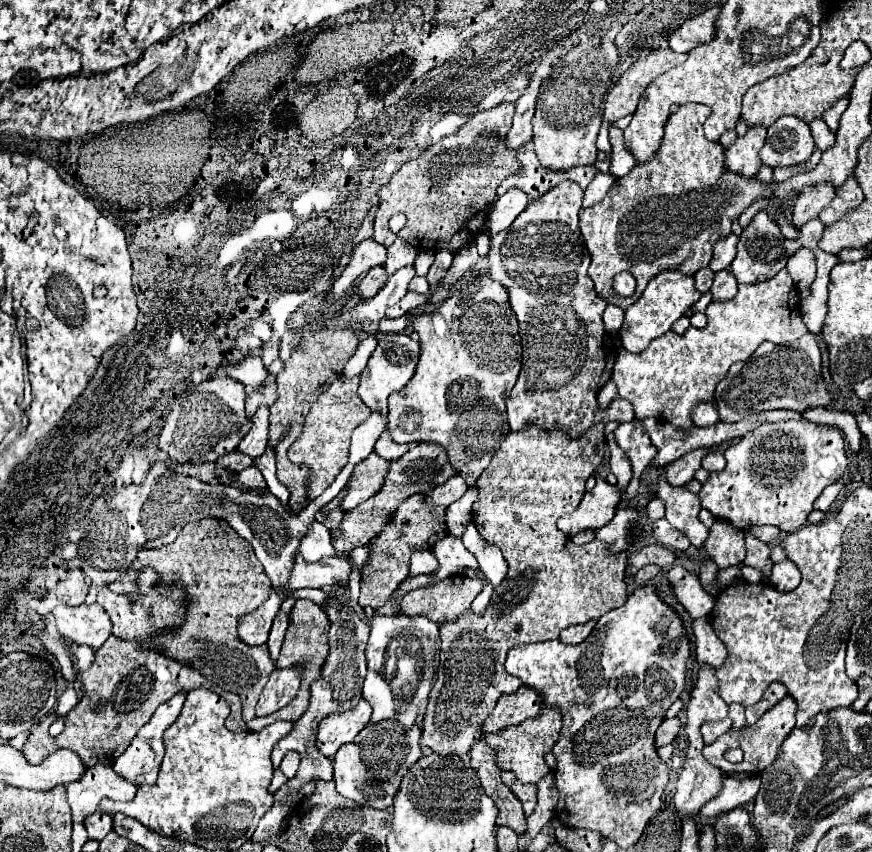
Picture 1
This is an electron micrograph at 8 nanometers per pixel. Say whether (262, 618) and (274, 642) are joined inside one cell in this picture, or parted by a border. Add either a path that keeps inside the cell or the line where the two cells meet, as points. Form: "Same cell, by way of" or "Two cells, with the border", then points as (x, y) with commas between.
Two cells, with the border (266, 643), (269, 638), (270, 630), (272, 629), (274, 618), (276, 617), (276, 614), (278, 613), (280, 606), (282, 605), (283, 599)

